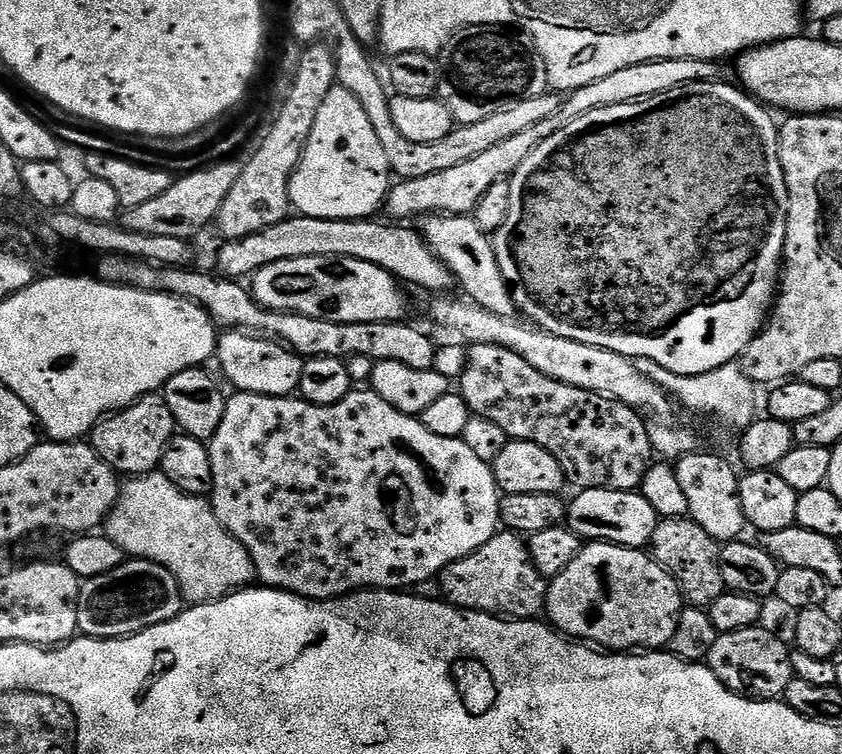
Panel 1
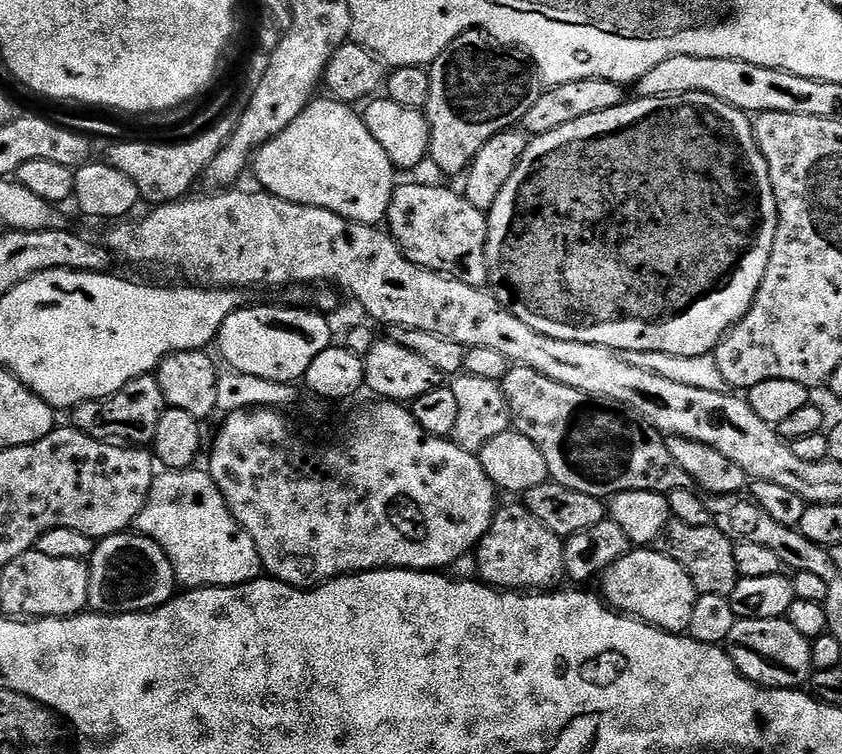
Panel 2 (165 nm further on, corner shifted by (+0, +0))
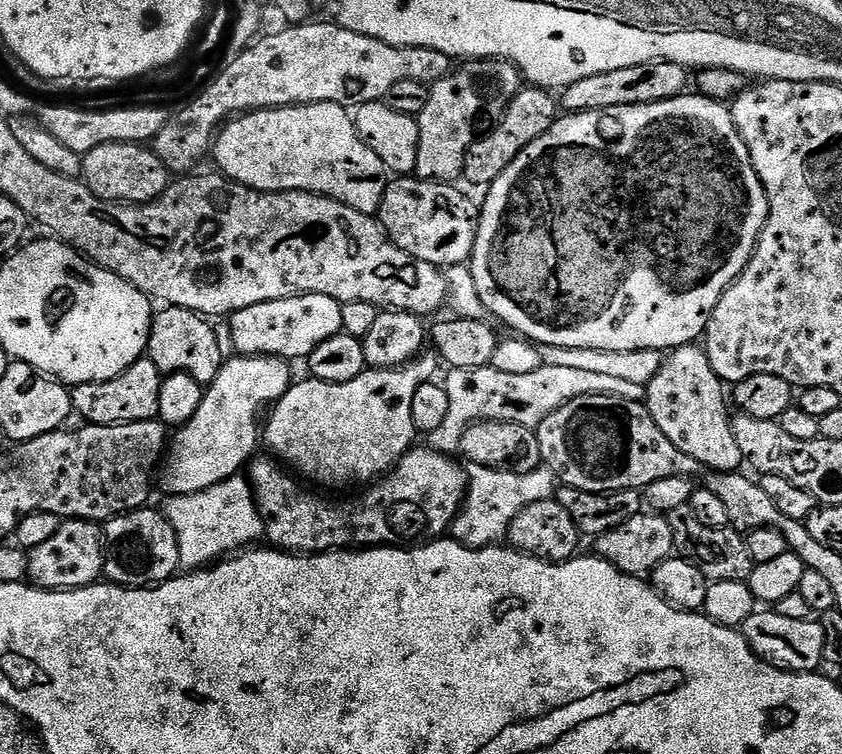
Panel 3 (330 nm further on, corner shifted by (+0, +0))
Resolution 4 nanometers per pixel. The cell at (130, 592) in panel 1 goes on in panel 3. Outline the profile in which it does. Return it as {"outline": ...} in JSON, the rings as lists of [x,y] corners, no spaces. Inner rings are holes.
{"outline":[[[145,506],[116,516],[107,521],[102,528],[104,534],[104,575],[103,579],[109,584],[121,584],[124,588],[151,588],[165,584],[181,571],[180,555],[178,554],[178,538],[174,534],[174,526],[163,514],[163,511]]]}

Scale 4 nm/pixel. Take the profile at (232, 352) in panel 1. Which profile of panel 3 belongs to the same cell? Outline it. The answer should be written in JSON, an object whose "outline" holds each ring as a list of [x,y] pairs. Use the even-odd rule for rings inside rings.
{"outline":[[[306,294],[305,296],[291,296],[274,302],[258,302],[258,306],[246,306],[246,310],[232,313],[227,321],[228,332],[232,335],[232,344],[241,356],[278,356],[281,360],[295,362],[303,361],[326,338],[334,338],[343,333],[342,322],[343,304],[330,298],[326,294]]]}

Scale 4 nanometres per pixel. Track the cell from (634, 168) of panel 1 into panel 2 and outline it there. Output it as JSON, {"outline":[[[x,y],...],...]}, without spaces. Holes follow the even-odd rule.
{"outline":[[[687,92],[677,96],[641,96],[629,99],[623,104],[614,106],[614,110],[602,110],[602,114],[586,114],[586,118],[578,118],[578,122],[566,122],[566,126],[558,126],[558,130],[550,130],[546,134],[529,139],[526,154],[518,162],[518,170],[510,174],[510,182],[506,182],[502,194],[498,194],[498,202],[494,202],[488,218],[488,284],[492,295],[502,302],[515,316],[522,318],[530,330],[538,330],[538,334],[546,334],[555,340],[566,342],[586,342],[614,349],[615,352],[661,352],[662,354],[678,354],[679,356],[707,356],[715,349],[730,329],[750,310],[758,290],[762,286],[762,278],[766,278],[766,268],[770,266],[770,256],[774,250],[774,238],[778,230],[778,206],[774,198],[774,186],[770,182],[770,170],[766,166],[766,158],[756,141],[752,129],[753,121],[749,113],[730,106],[730,102],[722,102],[722,98],[714,98],[705,92]]]}

